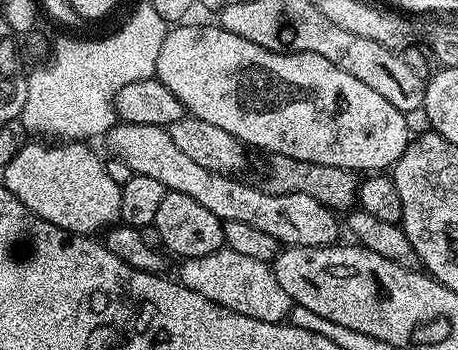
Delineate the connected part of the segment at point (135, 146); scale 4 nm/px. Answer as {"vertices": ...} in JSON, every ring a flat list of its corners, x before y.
{"vertices":[[120,121,107,131,106,142,111,149,110,157,124,161,131,174,161,180,166,190,181,192,192,200,197,200,197,204,209,208,209,212,213,212,213,216,217,216,223,223,238,220,253,224,253,228,273,236,273,240,277,240,284,247,333,246,340,241,341,222,340,219,339,222,335,219,338,218,336,211,313,200,313,196,270,194,258,185,250,186,247,182,238,182,238,177,209,172,209,168,198,165,187,153,181,152,168,127]]}

